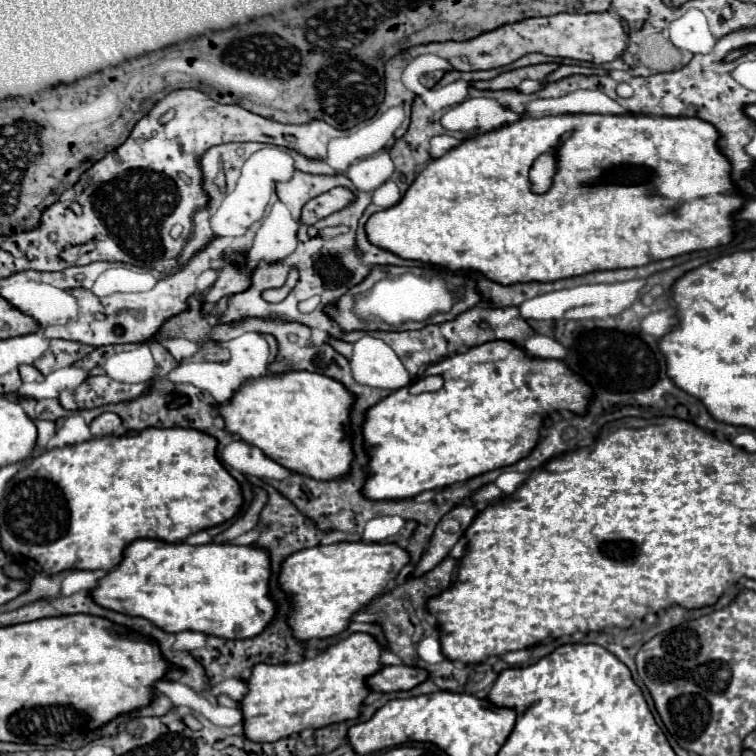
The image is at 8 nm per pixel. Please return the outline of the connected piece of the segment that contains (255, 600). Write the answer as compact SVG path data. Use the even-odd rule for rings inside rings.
M133 540L125 546L123 558L117 568L103 576L97 586L91 590L95 604L107 610L115 610L129 616L141 616L153 622L165 632L183 632L193 630L207 636L221 638L249 638L265 630L265 624L273 620L275 606L267 596L269 580L269 556L257 552L249 546L231 546L231 544L203 544L191 546L187 542L169 544L161 540Z

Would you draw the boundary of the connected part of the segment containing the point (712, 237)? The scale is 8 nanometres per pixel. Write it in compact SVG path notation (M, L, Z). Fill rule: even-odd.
M559 114L559 116L541 116L531 118L523 116L513 124L507 124L503 128L485 132L477 136L475 140L463 142L455 148L451 148L447 154L443 154L437 160L431 160L423 172L417 174L415 182L407 188L401 202L393 208L381 210L371 214L371 218L365 224L367 238L373 246L387 250L403 260L419 260L433 266L445 266L449 270L473 270L481 272L485 278L501 284L511 286L519 282L555 282L561 278L581 276L589 272L599 270L619 270L619 268L635 268L643 266L655 260L665 260L673 256L681 256L695 250L707 250L715 246L729 244L733 238L733 214L741 208L743 198L737 192L731 192L731 178L729 178L729 160L717 152L717 130L711 124L705 124L703 120L689 120L689 118L669 118L669 116L643 116L643 114L631 114L631 116L605 116L605 114ZM559 138L563 140L563 146L559 150L559 172L553 178L553 186L537 196L529 190L527 184L527 172L533 164L533 160L541 154L553 148Z

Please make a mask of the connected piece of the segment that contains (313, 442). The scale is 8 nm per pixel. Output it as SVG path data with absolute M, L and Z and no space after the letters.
M283 372L251 378L227 404L217 404L215 412L223 418L227 432L237 434L243 442L259 448L267 458L291 472L301 472L303 476L313 476L315 480L335 480L337 476L349 474L353 450L349 440L343 438L343 422L349 418L349 392L345 392L337 380L329 380L329 376L315 372Z

